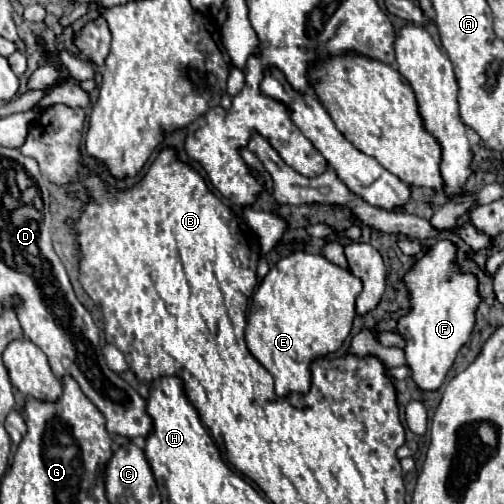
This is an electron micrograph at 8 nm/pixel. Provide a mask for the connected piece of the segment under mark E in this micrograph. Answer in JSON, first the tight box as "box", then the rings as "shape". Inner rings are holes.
{"box":[245,250,361,394],"shape":[[[295,250],[281,258],[261,280],[253,294],[245,340],[251,354],[275,378],[275,394],[309,392],[309,366],[315,358],[335,352],[349,336],[355,318],[355,298],[361,292],[361,280],[349,268],[329,262],[321,254]]]}

